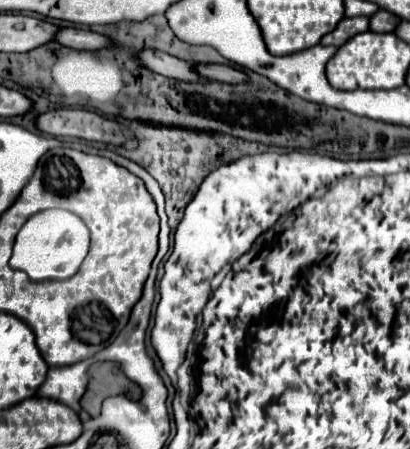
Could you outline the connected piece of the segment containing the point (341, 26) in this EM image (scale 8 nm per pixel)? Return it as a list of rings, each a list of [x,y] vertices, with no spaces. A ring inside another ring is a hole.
[[[356,16],[356,18],[342,18],[338,22],[338,26],[326,34],[320,44],[324,46],[342,46],[348,38],[352,38],[354,34],[360,34],[360,32],[366,32],[368,30],[368,18],[366,16]]]

